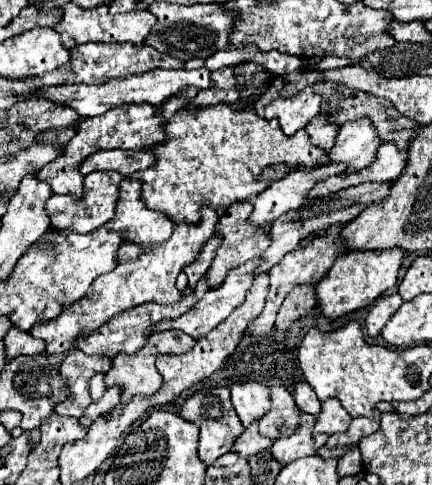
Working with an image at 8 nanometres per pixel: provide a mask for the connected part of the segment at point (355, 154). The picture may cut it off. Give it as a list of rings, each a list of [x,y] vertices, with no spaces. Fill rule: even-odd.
[[[367,120],[347,122],[339,128],[335,144],[327,150],[327,164],[345,164],[345,172],[355,172],[373,162],[375,150],[379,148],[379,138],[375,138],[375,128]]]

